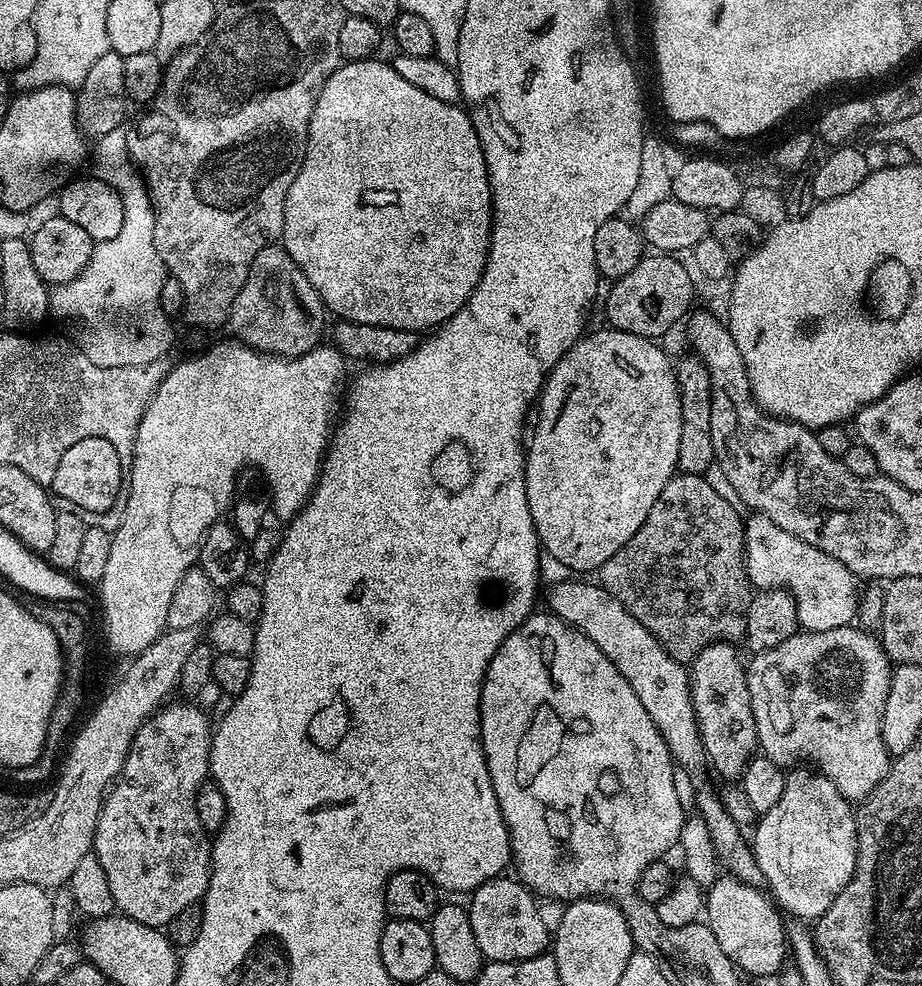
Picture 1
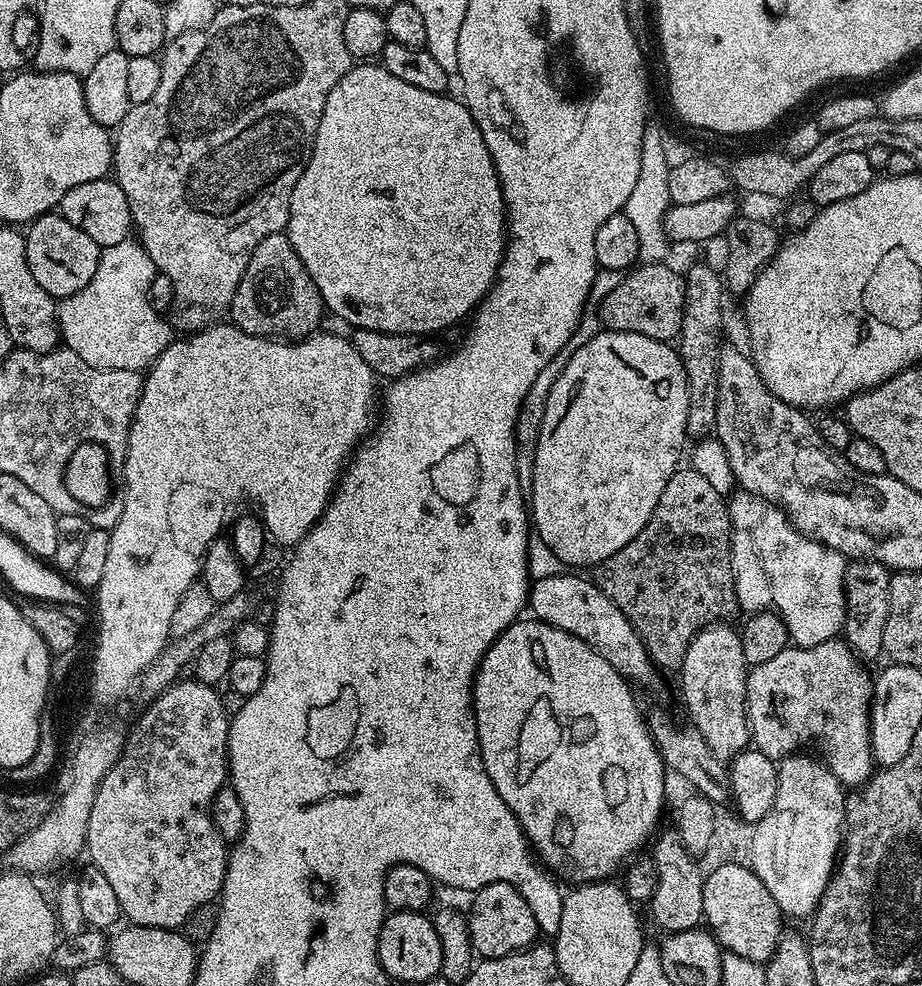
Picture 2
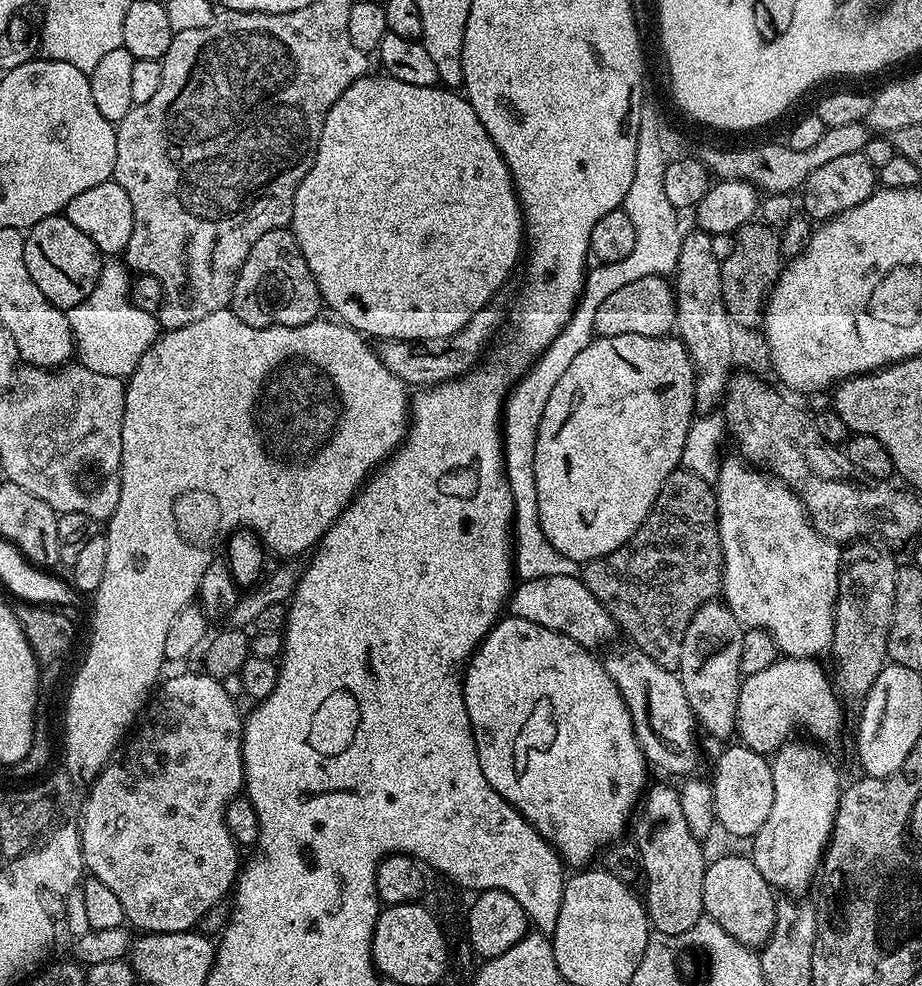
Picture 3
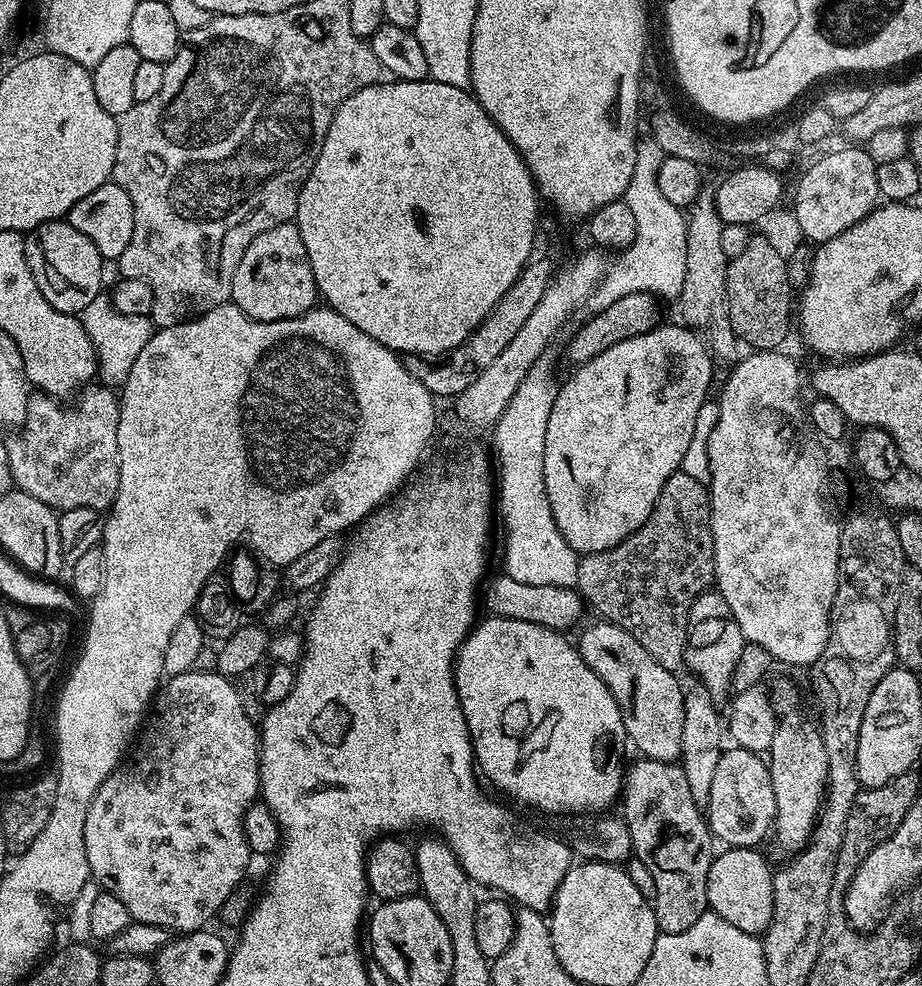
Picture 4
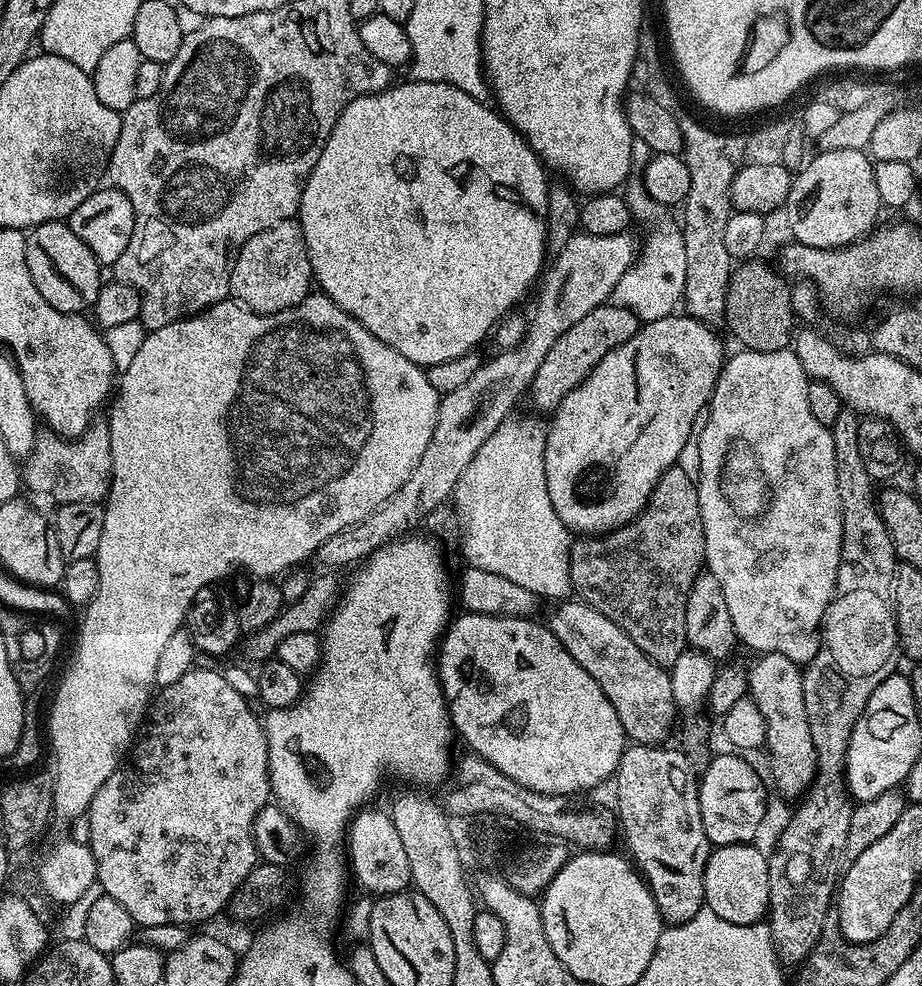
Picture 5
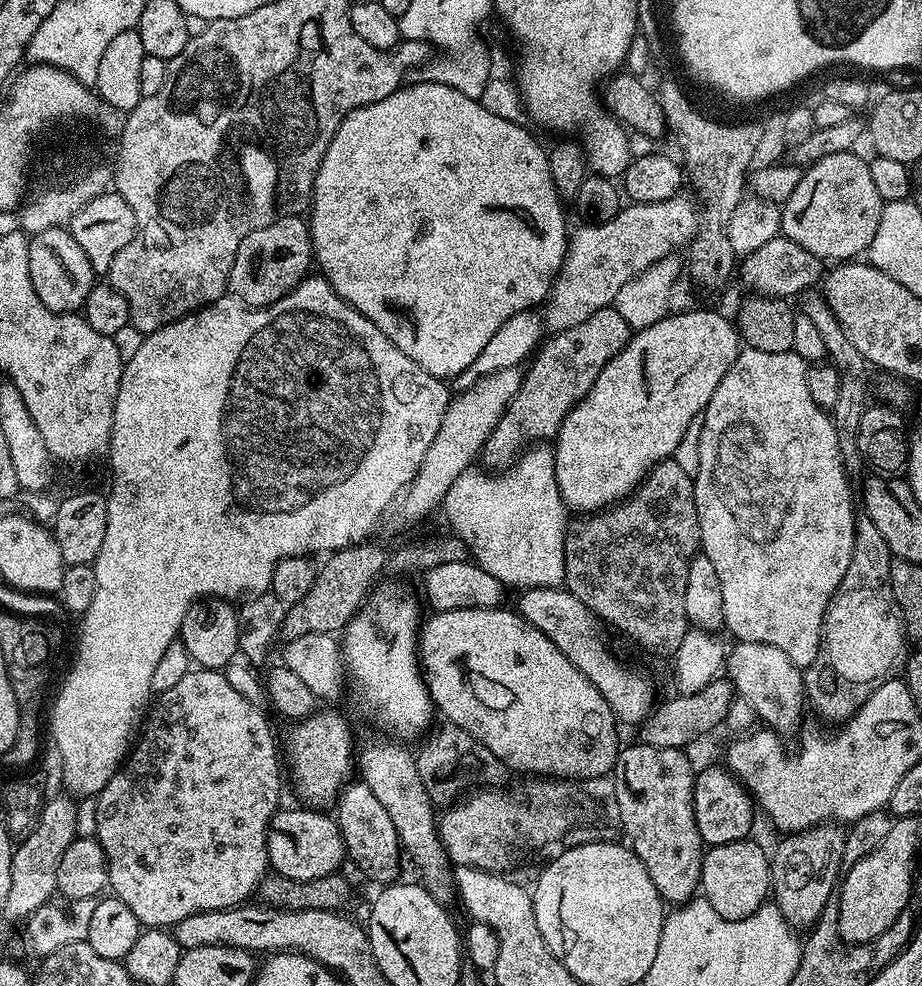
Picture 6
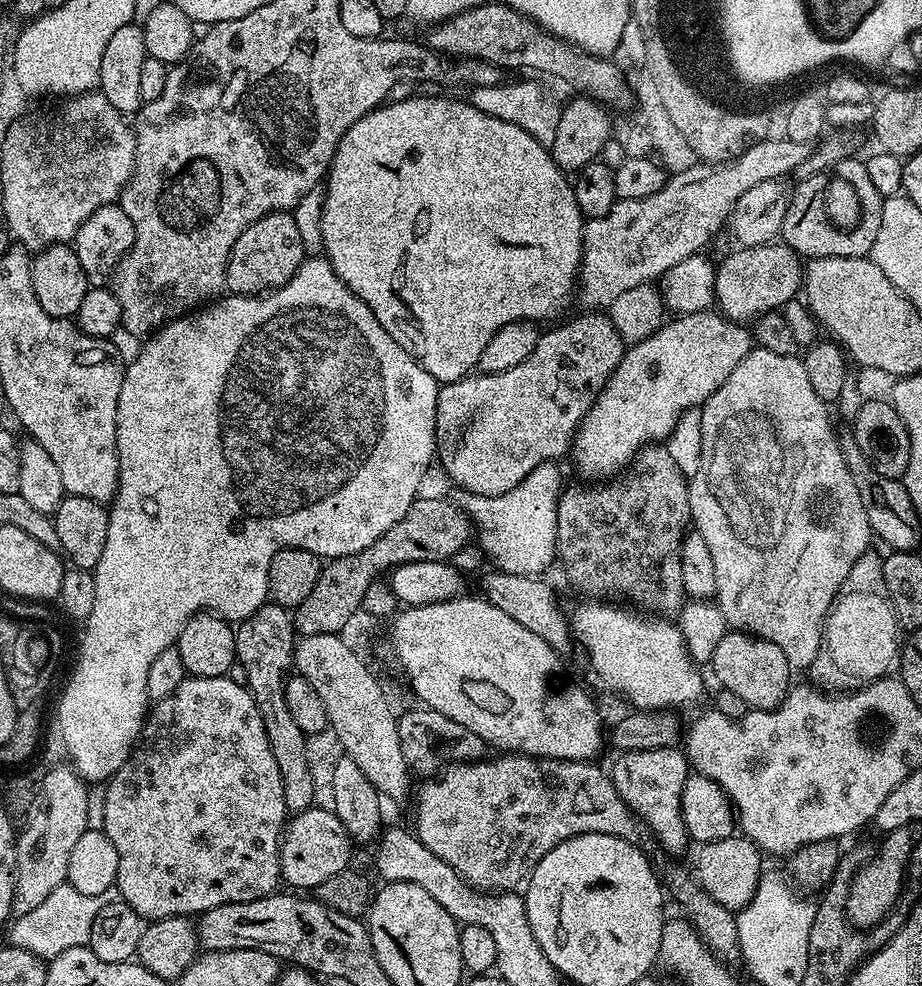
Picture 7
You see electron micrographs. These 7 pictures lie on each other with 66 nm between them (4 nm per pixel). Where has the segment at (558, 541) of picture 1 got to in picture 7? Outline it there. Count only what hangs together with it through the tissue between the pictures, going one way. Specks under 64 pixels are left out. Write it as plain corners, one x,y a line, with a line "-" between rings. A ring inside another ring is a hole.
719,311
680,314
672,319
661,324
657,332
650,334
650,338
631,345
625,351
614,374
600,392
600,397
576,431
576,438
570,449
570,460
576,463
576,468
585,476
585,481
607,482
619,477
642,449
649,444
667,441
682,416
690,409
700,408
705,404
720,389
722,382
726,382
726,378
734,374
738,362
742,362
742,358
749,356
753,350
753,333
749,329
747,332
743,323
729,320

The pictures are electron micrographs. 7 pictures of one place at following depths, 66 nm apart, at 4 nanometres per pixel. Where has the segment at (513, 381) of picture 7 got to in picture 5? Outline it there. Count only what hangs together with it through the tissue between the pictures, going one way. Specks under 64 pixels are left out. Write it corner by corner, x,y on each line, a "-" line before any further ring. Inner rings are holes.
611,302
591,310
590,314
579,319
570,330
566,330
558,338
543,359
538,374
532,379
530,400
532,396
533,406
551,413
562,402
562,398
566,398
570,390
577,388
591,374
594,366
598,366
598,362
602,362
602,358
610,354
610,350
622,346
622,342
630,342
630,338
634,338
634,334
639,332
641,327
641,320
633,312
625,308
617,308

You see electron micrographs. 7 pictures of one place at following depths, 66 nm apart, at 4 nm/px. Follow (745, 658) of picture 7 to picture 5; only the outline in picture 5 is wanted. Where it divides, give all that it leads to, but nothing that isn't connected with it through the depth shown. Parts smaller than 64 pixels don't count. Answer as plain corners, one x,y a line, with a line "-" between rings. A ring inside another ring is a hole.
766,652
755,657
756,661
747,669
747,695
758,706
766,722
766,753
772,759
772,776
780,783
780,788
788,796
807,793
813,780
816,779
816,751
814,738
810,738
810,722
806,718
806,698
802,690
804,673
801,665
795,664
786,654

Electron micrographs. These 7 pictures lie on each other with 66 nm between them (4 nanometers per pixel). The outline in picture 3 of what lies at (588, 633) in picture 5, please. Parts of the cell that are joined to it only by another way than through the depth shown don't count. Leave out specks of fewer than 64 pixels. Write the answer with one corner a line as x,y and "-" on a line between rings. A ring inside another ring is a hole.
635,646
620,648
607,657
603,657
604,668
614,678
614,686
622,694
626,708
630,710
632,725
644,757
653,769
669,772
672,776
688,778
700,764
700,744
696,741
698,721
692,712
690,702
686,698
686,690
682,686
676,672
666,670
648,656
647,651

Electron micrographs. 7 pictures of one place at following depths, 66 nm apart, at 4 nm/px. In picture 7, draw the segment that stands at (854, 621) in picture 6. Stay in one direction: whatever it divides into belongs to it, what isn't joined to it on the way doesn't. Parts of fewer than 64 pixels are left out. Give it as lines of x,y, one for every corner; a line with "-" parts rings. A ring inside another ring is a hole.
869,550
858,558
854,570
846,574
846,582
828,609
820,638
820,653
807,669
811,683
829,694
847,694
865,688
876,680
899,673
902,625
896,618
890,594
886,590
884,556

